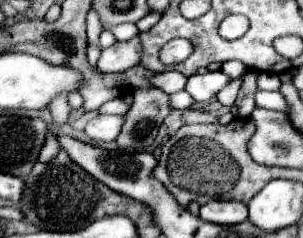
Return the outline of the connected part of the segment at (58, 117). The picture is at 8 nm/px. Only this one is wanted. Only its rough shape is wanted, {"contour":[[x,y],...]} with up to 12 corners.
{"contour":[[66,94],[58,96],[48,108],[56,126],[68,120]]}

